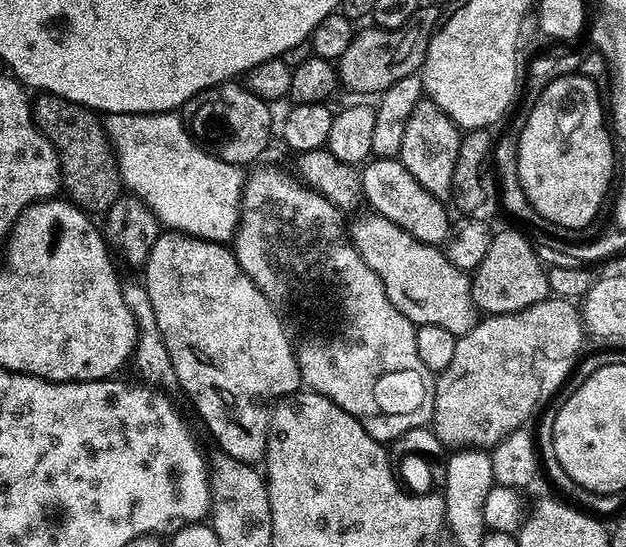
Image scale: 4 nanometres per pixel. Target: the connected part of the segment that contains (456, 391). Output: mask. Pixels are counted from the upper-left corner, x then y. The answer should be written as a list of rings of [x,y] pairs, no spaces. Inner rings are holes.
[[[550,295],[546,297],[545,300],[535,303],[531,307],[527,307],[523,311],[515,311],[514,313],[494,313],[492,315],[482,316],[471,331],[467,331],[462,337],[457,339],[455,343],[455,355],[451,358],[451,363],[447,363],[447,367],[442,373],[436,374],[435,384],[433,386],[433,419],[431,422],[431,430],[434,435],[438,437],[443,446],[453,451],[489,451],[492,450],[493,446],[498,445],[507,435],[511,435],[511,431],[515,431],[516,429],[530,424],[529,420],[532,419],[533,412],[535,412],[535,417],[538,410],[542,408],[540,405],[543,404],[552,393],[556,394],[558,390],[570,380],[571,374],[574,372],[575,366],[582,356],[581,333],[583,334],[583,317],[579,312],[578,306],[576,309],[573,305],[576,304],[574,304],[572,300]]]

